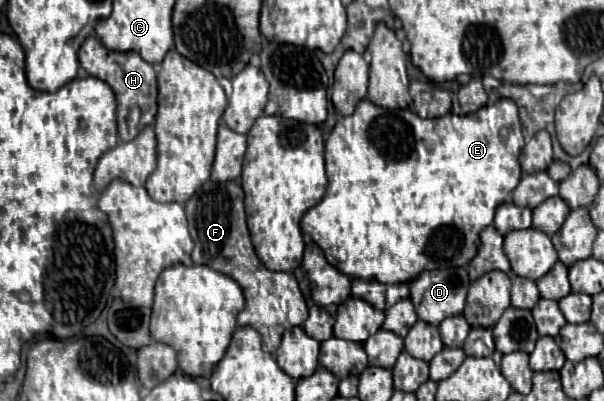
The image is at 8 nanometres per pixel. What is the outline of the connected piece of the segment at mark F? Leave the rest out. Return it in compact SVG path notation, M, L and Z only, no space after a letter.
M209 180L189 198L185 210L189 220L189 232L195 244L195 250L191 254L193 264L211 266L213 270L231 276L243 288L245 308L239 314L237 322L241 326L253 326L255 330L259 330L259 334L263 336L263 350L275 354L275 350L281 344L283 332L293 326L301 326L307 320L309 310L295 276L283 272L271 272L257 258L245 224L241 182Z

